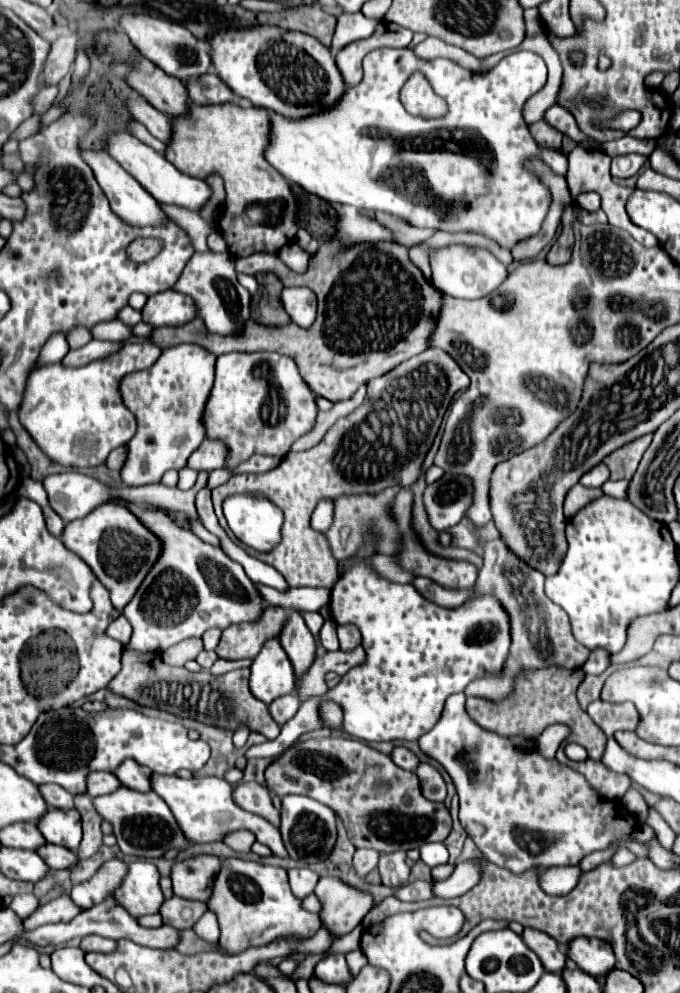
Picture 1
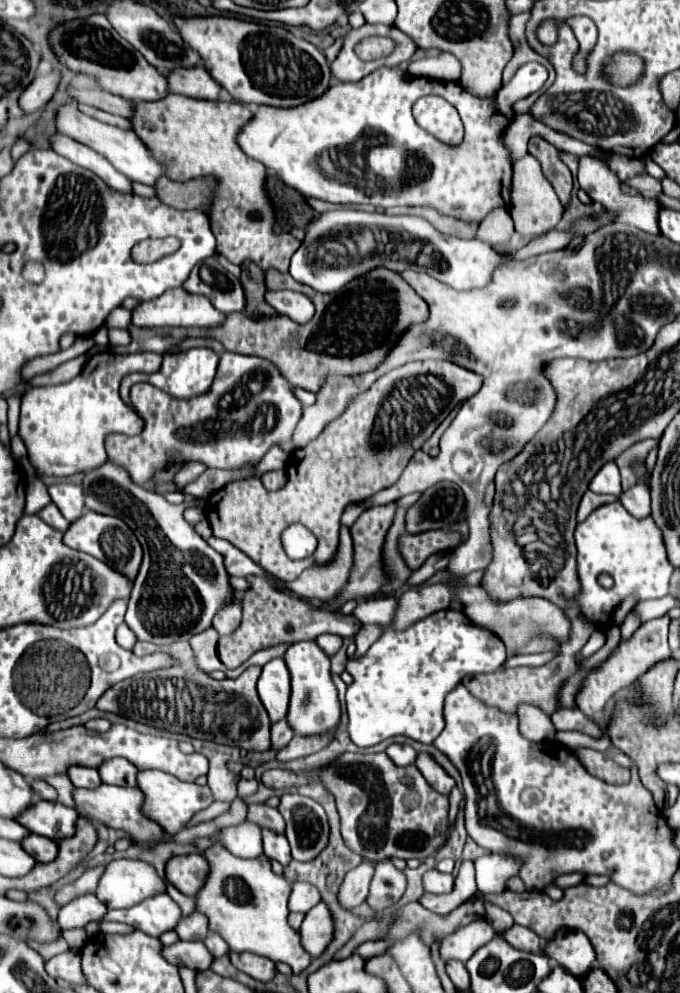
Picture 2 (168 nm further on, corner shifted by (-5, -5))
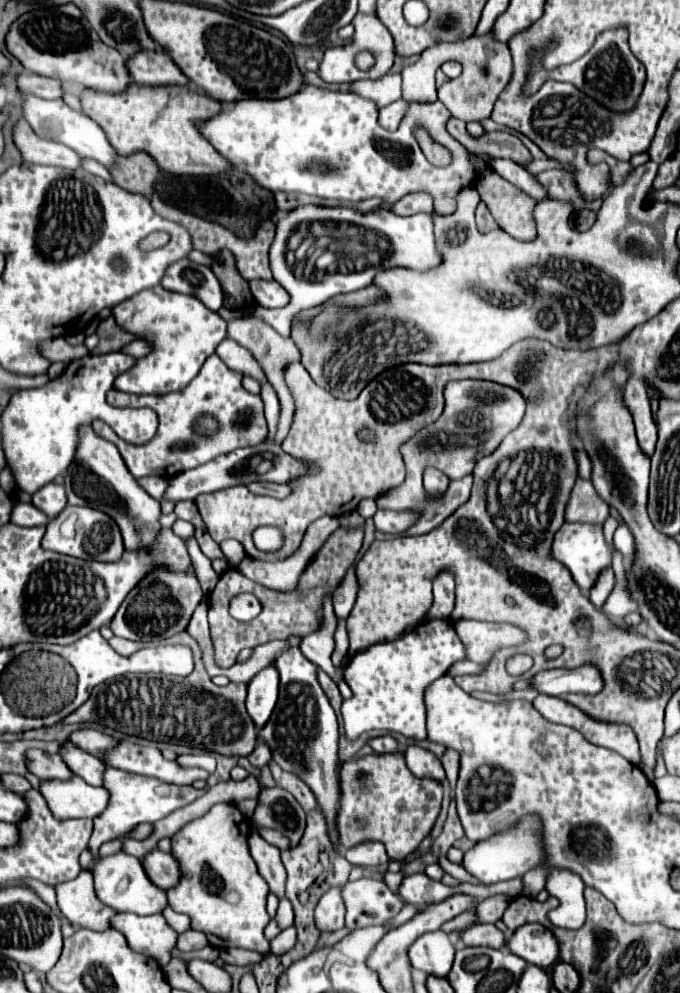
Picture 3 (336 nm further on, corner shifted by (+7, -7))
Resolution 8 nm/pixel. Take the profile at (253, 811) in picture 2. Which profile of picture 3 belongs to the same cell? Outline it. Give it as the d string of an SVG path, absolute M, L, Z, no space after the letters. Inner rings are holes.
M257 830L269 844L273 844L273 846L277 846L279 850L285 850L285 848L289 848L289 840L281 834L281 832L277 832L277 830Z

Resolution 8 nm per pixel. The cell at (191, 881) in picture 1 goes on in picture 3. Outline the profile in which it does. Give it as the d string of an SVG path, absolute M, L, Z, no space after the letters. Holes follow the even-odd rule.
M153 850L143 858L143 868L149 880L163 888L169 890L179 882L179 866L177 860L171 854L165 854L161 850Z

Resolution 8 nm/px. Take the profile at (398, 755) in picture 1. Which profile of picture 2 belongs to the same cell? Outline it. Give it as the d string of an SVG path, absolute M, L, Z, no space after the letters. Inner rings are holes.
M391 744L391 746L387 748L387 756L389 756L397 766L409 766L409 764L415 762L417 752L415 752L411 746L407 746L407 744Z

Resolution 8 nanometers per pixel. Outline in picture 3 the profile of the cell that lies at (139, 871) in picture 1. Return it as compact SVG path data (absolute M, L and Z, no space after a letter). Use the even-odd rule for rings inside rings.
M123 912L113 920L113 928L127 938L131 950L157 960L161 968L169 964L179 934L165 922L161 914L137 916Z

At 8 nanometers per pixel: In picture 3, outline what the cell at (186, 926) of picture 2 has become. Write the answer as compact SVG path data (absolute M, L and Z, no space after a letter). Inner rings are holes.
M187 930L183 934L179 934L179 942L177 942L177 948L181 952L191 952L191 950L201 950L205 948L209 942L205 938L205 934L197 932L197 930Z

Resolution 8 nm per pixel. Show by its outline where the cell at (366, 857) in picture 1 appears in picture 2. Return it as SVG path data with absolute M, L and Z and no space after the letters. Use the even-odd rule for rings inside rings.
M363 860L357 868L353 868L345 880L343 880L343 886L339 890L339 898L341 898L341 904L345 908L355 908L359 906L367 894L369 894L369 884L371 884L371 878L373 878L373 864Z

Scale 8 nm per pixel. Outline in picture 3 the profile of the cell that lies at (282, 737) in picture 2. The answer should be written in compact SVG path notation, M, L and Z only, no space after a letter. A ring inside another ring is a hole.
M259 742L259 744L255 746L255 750L253 750L253 754L249 754L249 762L251 762L251 766L255 766L255 768L265 766L269 760L271 760L269 748L267 748L263 742Z

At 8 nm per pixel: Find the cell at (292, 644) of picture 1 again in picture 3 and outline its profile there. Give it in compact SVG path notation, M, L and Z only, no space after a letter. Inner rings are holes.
M289 648L283 652L275 666L281 674L279 702L273 710L273 718L263 726L259 738L271 748L273 760L287 772L301 778L315 794L317 808L321 810L333 848L339 852L337 836L337 812L341 808L341 786L339 786L339 728L337 716L325 698L317 682L317 666L309 662L299 648Z

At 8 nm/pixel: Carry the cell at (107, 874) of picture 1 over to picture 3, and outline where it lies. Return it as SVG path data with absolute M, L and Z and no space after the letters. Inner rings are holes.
M119 850L113 856L101 858L93 868L93 876L95 876L95 890L97 890L97 896L101 898L101 902L105 902L107 906L115 906L115 910L119 910L119 912L151 916L151 914L161 914L167 908L165 890L157 888L145 876L145 870L143 870L139 858L129 856L123 850Z

